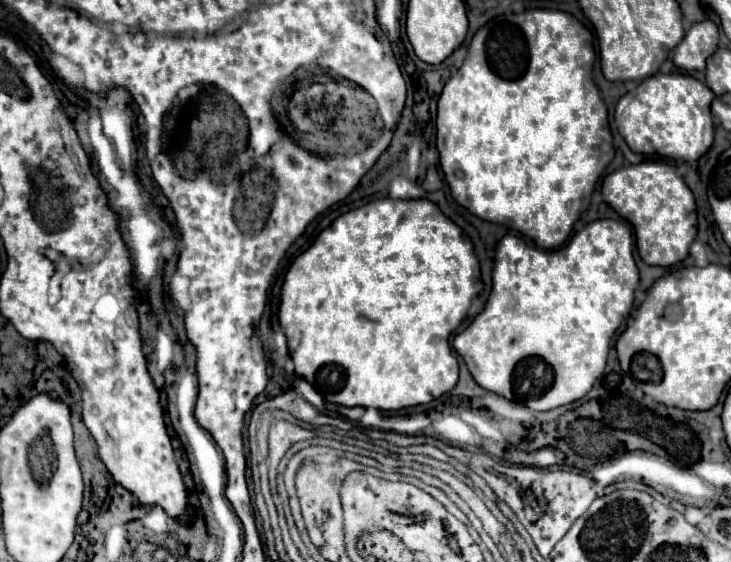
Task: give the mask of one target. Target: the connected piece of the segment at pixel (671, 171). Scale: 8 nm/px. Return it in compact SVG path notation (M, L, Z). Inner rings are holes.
M647 160L605 176L601 186L603 200L625 218L637 238L637 252L645 264L671 266L687 258L689 246L697 234L695 198L673 166Z

